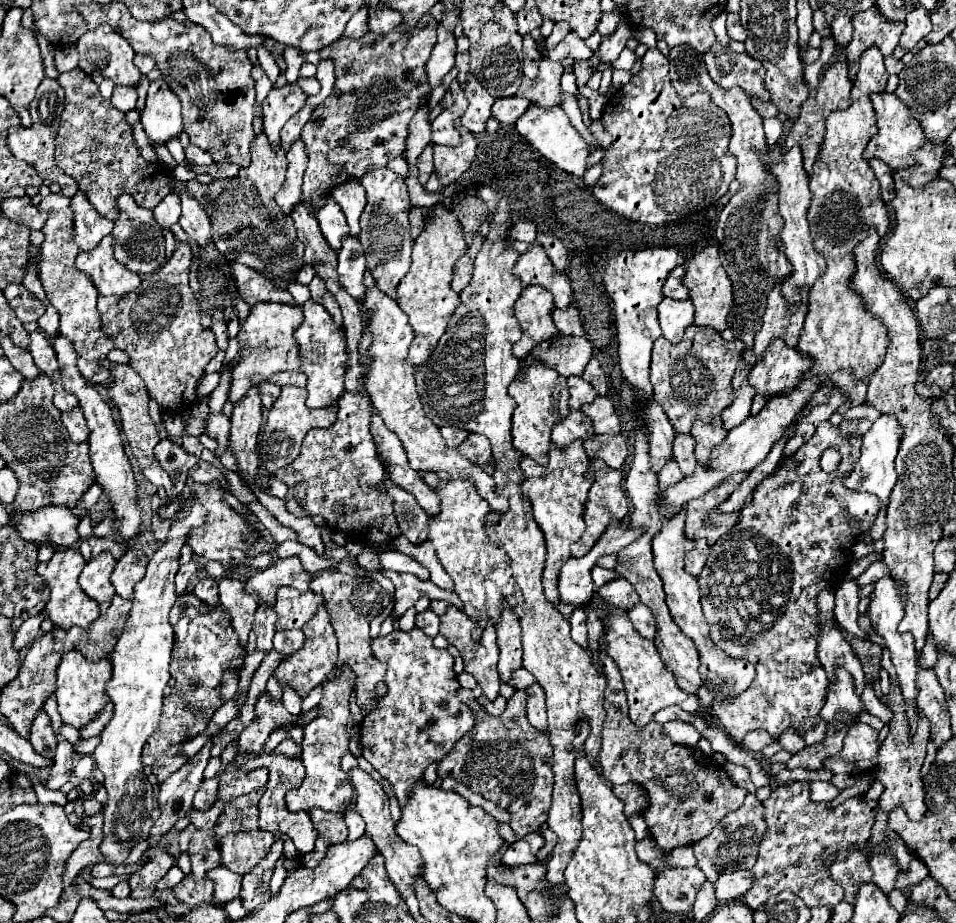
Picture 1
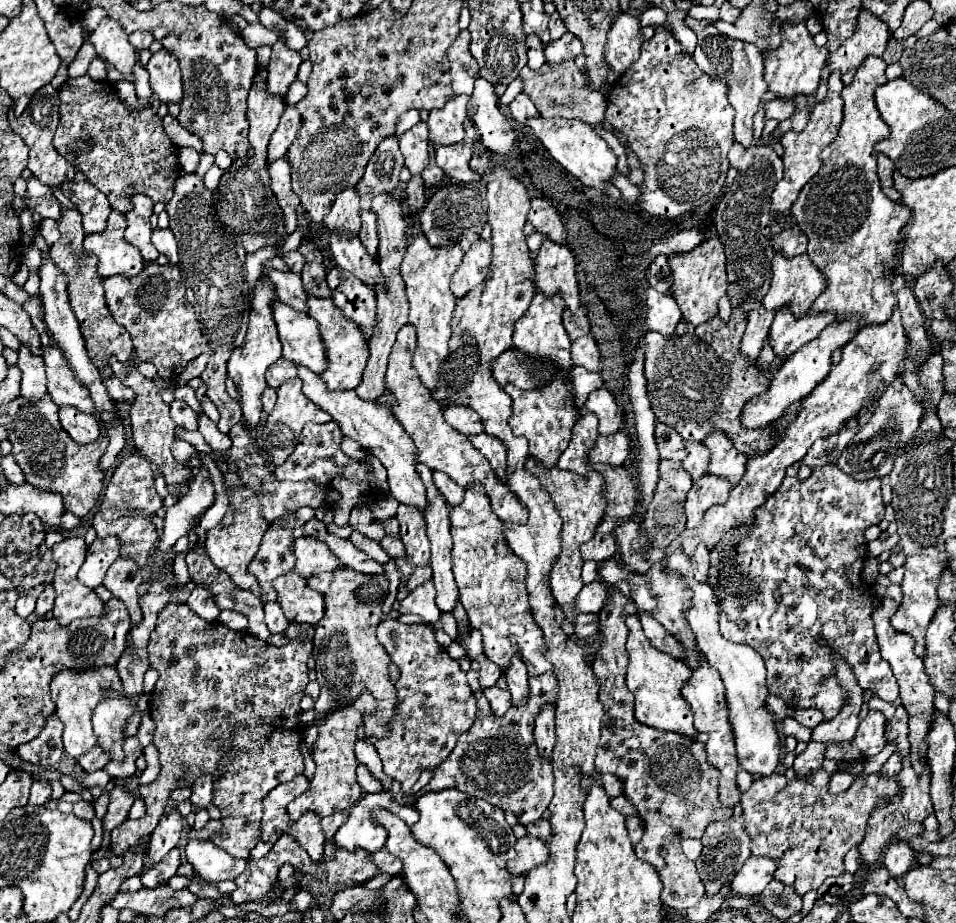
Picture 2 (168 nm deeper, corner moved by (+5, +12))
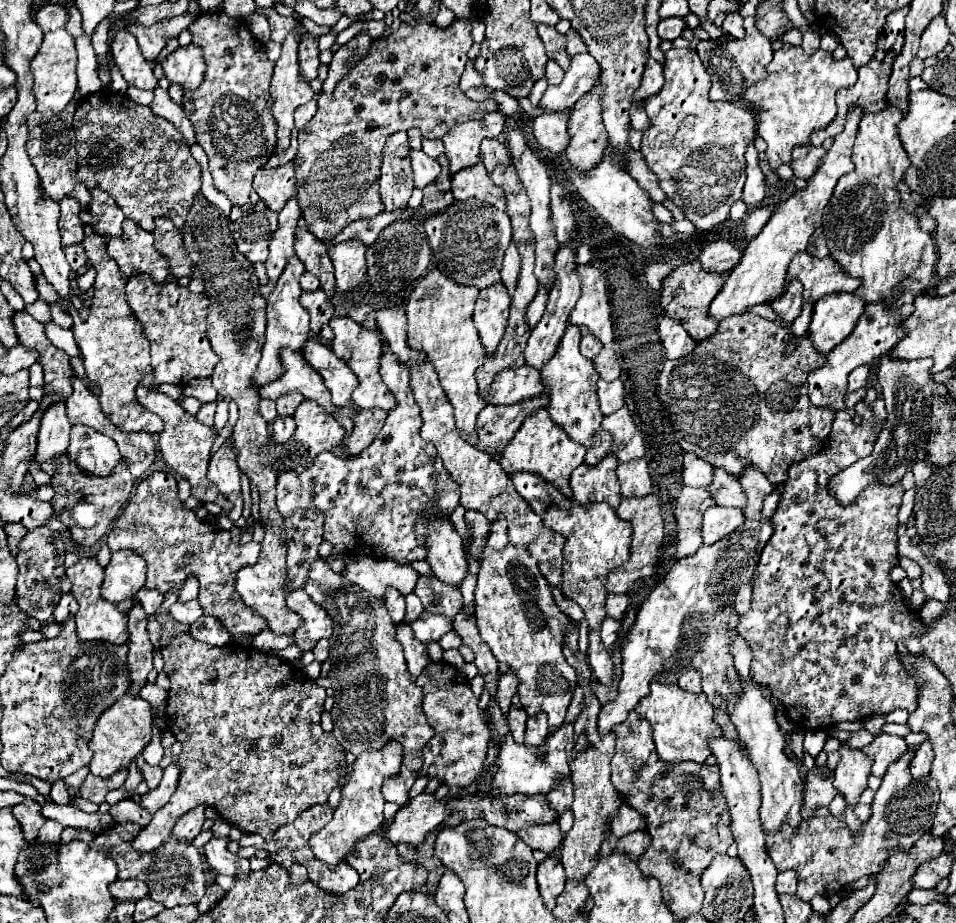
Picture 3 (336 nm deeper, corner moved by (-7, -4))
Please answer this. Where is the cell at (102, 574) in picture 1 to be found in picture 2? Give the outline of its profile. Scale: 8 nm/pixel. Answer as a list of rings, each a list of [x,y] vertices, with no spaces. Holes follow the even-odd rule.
[[[115,536],[95,538],[95,542],[87,548],[87,558],[79,570],[79,582],[97,588],[103,582],[107,568],[119,556],[119,540]]]

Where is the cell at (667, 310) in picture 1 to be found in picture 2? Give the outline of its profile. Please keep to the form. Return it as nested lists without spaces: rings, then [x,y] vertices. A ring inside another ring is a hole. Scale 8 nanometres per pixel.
[[[649,288],[645,306],[647,306],[647,328],[655,330],[663,336],[673,334],[675,326],[681,320],[681,310],[679,310],[677,302],[673,300],[673,296],[661,294],[661,292]]]

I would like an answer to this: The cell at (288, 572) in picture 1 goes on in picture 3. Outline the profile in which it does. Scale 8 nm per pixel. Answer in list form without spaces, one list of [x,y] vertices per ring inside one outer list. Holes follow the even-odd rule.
[[[357,556],[347,562],[343,574],[351,584],[357,584],[365,592],[371,592],[377,598],[383,598],[387,588],[397,588],[403,596],[415,592],[419,574],[413,566],[397,564],[393,560],[377,560],[369,556]]]

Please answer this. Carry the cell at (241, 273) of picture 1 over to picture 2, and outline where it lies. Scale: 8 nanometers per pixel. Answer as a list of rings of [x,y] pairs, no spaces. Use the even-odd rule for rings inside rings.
[[[263,270],[263,278],[273,286],[277,300],[289,304],[295,310],[307,312],[307,294],[301,284],[301,276],[293,272],[279,272],[279,270]]]

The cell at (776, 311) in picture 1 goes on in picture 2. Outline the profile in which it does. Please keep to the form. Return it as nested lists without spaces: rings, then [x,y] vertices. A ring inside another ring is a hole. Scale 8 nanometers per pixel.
[[[807,254],[795,258],[775,256],[773,280],[763,306],[769,310],[789,308],[795,318],[801,318],[821,288],[825,288],[825,280],[821,280],[821,272],[817,272]]]

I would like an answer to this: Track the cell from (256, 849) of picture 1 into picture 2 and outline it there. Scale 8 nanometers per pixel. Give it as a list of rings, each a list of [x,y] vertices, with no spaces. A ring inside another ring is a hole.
[[[169,602],[157,618],[157,626],[151,632],[149,642],[149,664],[159,672],[159,680],[151,694],[151,718],[155,722],[153,732],[153,744],[159,750],[159,762],[161,772],[155,778],[153,784],[139,786],[139,796],[147,806],[147,814],[139,820],[125,820],[111,832],[111,852],[117,856],[123,856],[125,850],[129,850],[141,836],[151,834],[161,816],[163,808],[167,806],[169,792],[177,788],[177,780],[181,776],[181,768],[189,766],[191,778],[185,778],[185,786],[193,784],[195,774],[215,774],[217,760],[231,750],[243,750],[237,760],[233,760],[225,772],[221,774],[219,784],[215,784],[215,796],[213,804],[221,810],[221,824],[223,828],[213,834],[211,842],[229,852],[231,856],[249,860],[251,850],[259,842],[259,822],[263,814],[261,800],[263,796],[273,790],[277,784],[283,784],[285,780],[291,780],[293,776],[303,772],[303,758],[297,750],[299,742],[303,740],[303,726],[297,720],[297,712],[301,698],[305,696],[305,686],[309,684],[307,676],[307,660],[313,652],[313,640],[307,638],[305,642],[299,642],[297,638],[289,640],[283,646],[271,646],[263,640],[245,640],[247,632],[229,630],[227,626],[219,622],[207,622],[199,618],[187,604]]]

